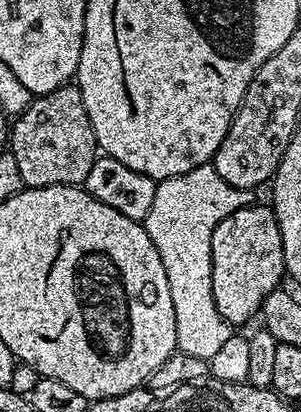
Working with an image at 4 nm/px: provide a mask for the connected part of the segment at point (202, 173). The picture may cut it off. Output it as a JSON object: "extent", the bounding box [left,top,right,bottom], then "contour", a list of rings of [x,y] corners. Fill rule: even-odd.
{"extent":[142,163,253,362],"contour":[[[210,163],[194,167],[194,171],[186,171],[186,175],[167,177],[156,183],[154,204],[142,224],[162,259],[162,267],[166,267],[170,299],[174,299],[176,348],[181,353],[209,362],[234,334],[233,326],[224,321],[222,315],[218,315],[218,307],[214,307],[212,232],[226,215],[253,201],[253,190],[226,183]]]}

